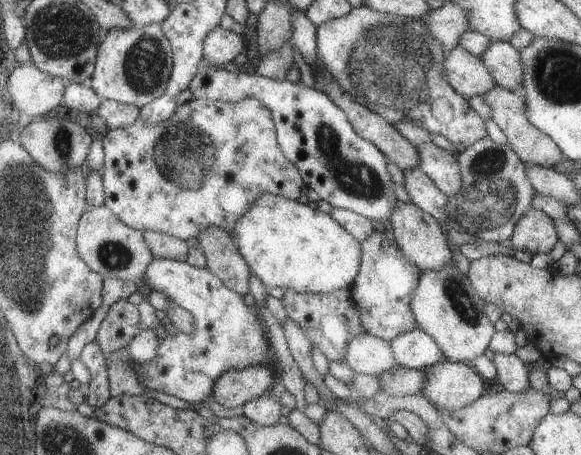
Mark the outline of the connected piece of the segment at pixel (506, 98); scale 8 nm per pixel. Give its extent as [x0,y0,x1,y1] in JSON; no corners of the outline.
[482,84,564,168]

